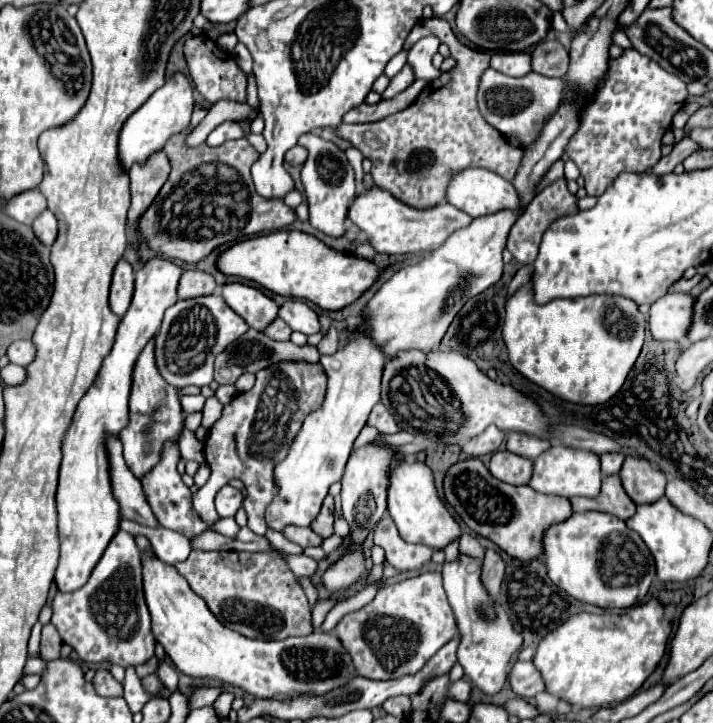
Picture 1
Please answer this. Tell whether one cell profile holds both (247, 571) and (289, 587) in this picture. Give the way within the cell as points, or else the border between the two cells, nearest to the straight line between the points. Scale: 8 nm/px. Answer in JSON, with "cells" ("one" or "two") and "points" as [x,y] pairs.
{"cells":"one","points":[[253,594]]}

